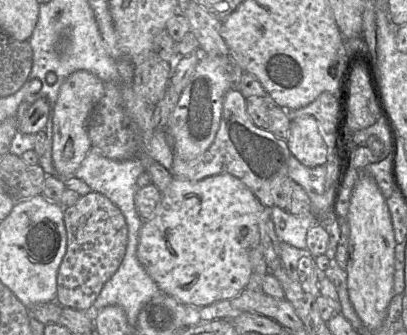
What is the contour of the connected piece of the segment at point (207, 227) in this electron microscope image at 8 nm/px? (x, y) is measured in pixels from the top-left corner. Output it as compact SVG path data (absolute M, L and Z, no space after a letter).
M227 172L199 181L173 177L169 186L160 193L161 200L154 216L142 225L139 233L137 258L147 274L161 292L198 308L238 296L250 280L249 255L260 243L259 219L265 206L239 178Z

